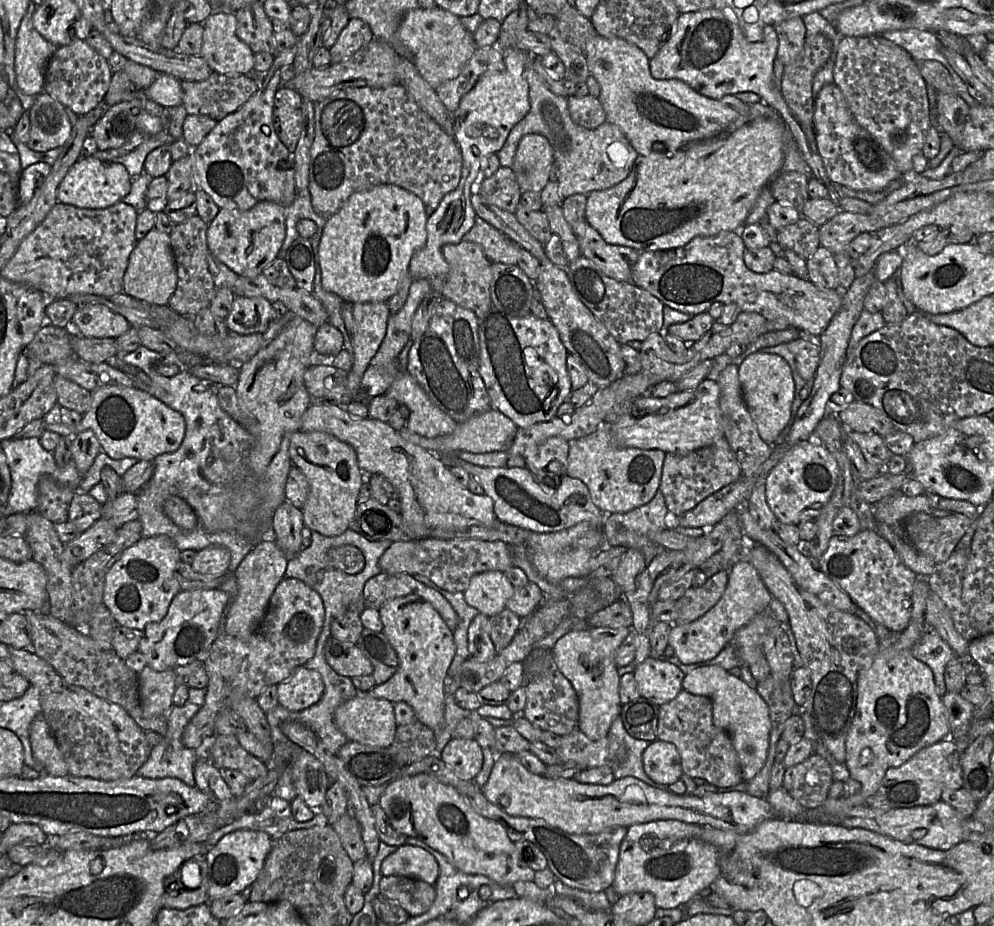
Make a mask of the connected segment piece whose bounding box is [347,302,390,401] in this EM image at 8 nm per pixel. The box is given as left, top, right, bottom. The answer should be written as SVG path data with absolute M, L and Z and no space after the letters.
M365 302L353 304L352 315L355 334L352 338L353 366L347 381L349 401L358 397L361 378L385 337L390 312L386 303Z

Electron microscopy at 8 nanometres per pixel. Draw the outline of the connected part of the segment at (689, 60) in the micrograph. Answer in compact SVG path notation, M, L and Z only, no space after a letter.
M711 7L695 12L680 14L666 42L654 57L650 59L649 68L653 78L659 80L681 80L699 94L711 99L719 99L725 95L734 95L739 92L753 92L757 94L761 98L760 102L765 103L779 114L781 120L792 133L803 157L809 165L809 172L816 180L826 186L833 182L829 180L823 166L822 158L819 155L814 126L802 127L800 125L787 106L782 96L781 89L779 89L775 84L773 68L776 60L777 49L778 37L773 26L766 25L763 27L762 39L760 41L749 42L744 37L738 24L737 17L730 8L718 10Z

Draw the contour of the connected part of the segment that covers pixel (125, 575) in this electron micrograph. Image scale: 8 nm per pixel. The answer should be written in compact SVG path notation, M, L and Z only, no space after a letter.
M167 535L141 538L126 549L105 578L103 604L118 625L143 631L149 623L167 615L173 598L181 591L175 577L180 551Z

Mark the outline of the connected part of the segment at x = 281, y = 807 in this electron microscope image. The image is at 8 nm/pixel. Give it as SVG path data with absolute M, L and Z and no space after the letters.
M273 795L261 812L245 814L232 823L215 830L208 836L206 845L208 848L213 847L226 834L241 829L263 831L269 834L272 839L276 839L293 830L330 825L321 809L314 809L314 811L315 815L311 820L298 822L292 815L290 802Z

